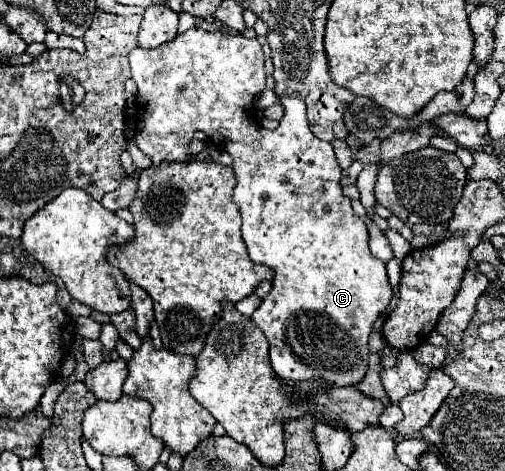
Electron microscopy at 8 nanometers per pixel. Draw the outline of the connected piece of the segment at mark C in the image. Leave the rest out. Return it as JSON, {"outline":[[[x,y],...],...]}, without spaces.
{"outline":[[[191,28],[191,30],[183,32],[183,34],[179,34],[175,40],[155,48],[155,50],[145,50],[145,48],[131,50],[129,64],[131,64],[133,80],[137,82],[137,90],[139,90],[139,94],[137,94],[139,122],[137,122],[135,140],[137,140],[137,146],[153,160],[153,166],[161,164],[163,160],[167,160],[167,162],[186,161],[191,155],[190,150],[187,150],[187,144],[193,140],[194,132],[197,131],[205,132],[208,139],[216,145],[223,143],[223,150],[229,152],[231,158],[233,158],[233,170],[235,170],[235,176],[237,176],[237,186],[233,190],[233,200],[235,200],[235,204],[241,210],[241,218],[243,218],[241,232],[243,232],[243,240],[247,244],[249,258],[253,262],[259,262],[259,264],[265,264],[265,266],[273,268],[273,272],[275,272],[271,292],[263,298],[261,306],[251,316],[251,320],[263,330],[265,338],[269,340],[269,358],[271,358],[271,366],[273,366],[275,374],[279,378],[285,378],[285,380],[323,378],[323,380],[327,380],[329,384],[335,384],[335,386],[353,386],[353,384],[357,384],[365,376],[367,360],[369,360],[367,338],[371,334],[373,322],[387,308],[387,304],[389,304],[389,300],[393,296],[393,290],[391,290],[389,280],[387,280],[385,262],[381,262],[379,258],[375,258],[369,252],[369,230],[367,230],[365,222],[353,212],[351,200],[347,196],[343,196],[343,188],[339,184],[341,168],[337,164],[333,146],[329,142],[323,142],[323,140],[315,138],[311,134],[311,130],[309,130],[309,122],[307,122],[307,116],[305,116],[305,104],[301,102],[299,124],[295,124],[295,130],[273,130],[271,132],[271,130],[265,130],[265,128],[261,128],[257,124],[257,120],[253,116],[253,100],[265,90],[265,76],[267,74],[265,74],[263,62],[265,62],[265,54],[263,54],[263,48],[261,48],[261,44],[257,40],[245,38],[241,34],[231,36],[231,34],[219,32],[219,30],[207,32],[207,30],[201,30],[201,28]]]}

